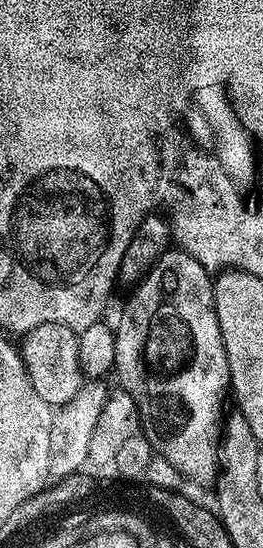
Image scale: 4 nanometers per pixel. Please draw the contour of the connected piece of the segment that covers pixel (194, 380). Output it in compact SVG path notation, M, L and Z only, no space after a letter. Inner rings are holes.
M166 250L161 253L161 257L158 258L158 260L155 262L155 266L153 269L151 269L146 276L141 279L141 283L136 285L132 289L133 297L130 298L129 301L125 304L125 309L121 312L121 321L118 322L118 324L115 324L115 362L113 363L113 372L115 373L115 377L117 376L117 380L120 385L120 387L125 391L127 394L131 394L131 398L135 402L135 406L137 407L140 419L143 421L143 432L144 435L149 437L150 442L153 444L153 451L158 456L162 456L163 458L167 458L167 462L171 462L171 466L175 466L175 470L179 470L182 474L182 476L185 477L186 481L192 482L193 480L197 484L209 484L212 485L214 481L217 480L219 476L219 457L221 454L221 441L223 439L223 424L221 419L217 421L217 419L222 416L223 413L226 411L225 408L225 396L227 400L227 393L230 391L231 385L229 382L229 363L227 362L227 354L225 353L225 347L223 346L223 334L219 330L219 318L217 317L217 307L215 306L215 302L213 301L213 286L214 286L215 280L214 277L206 271L204 267L202 267L201 264L195 262L193 258L186 255L185 252L180 250Z

